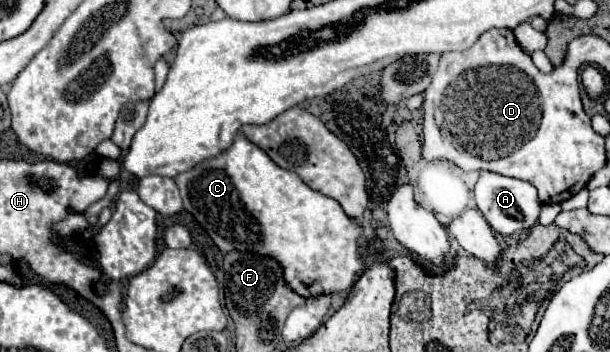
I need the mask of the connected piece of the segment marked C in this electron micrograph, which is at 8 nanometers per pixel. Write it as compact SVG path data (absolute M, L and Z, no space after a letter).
M241 131L235 135L233 145L227 151L215 159L205 159L193 165L189 171L173 177L173 181L179 187L185 209L201 223L223 253L239 249L275 257L285 269L285 281L303 297L345 291L367 267L363 251L359 251L361 225L355 219L349 219L335 199L313 191L295 173L273 163L271 157L253 145Z

